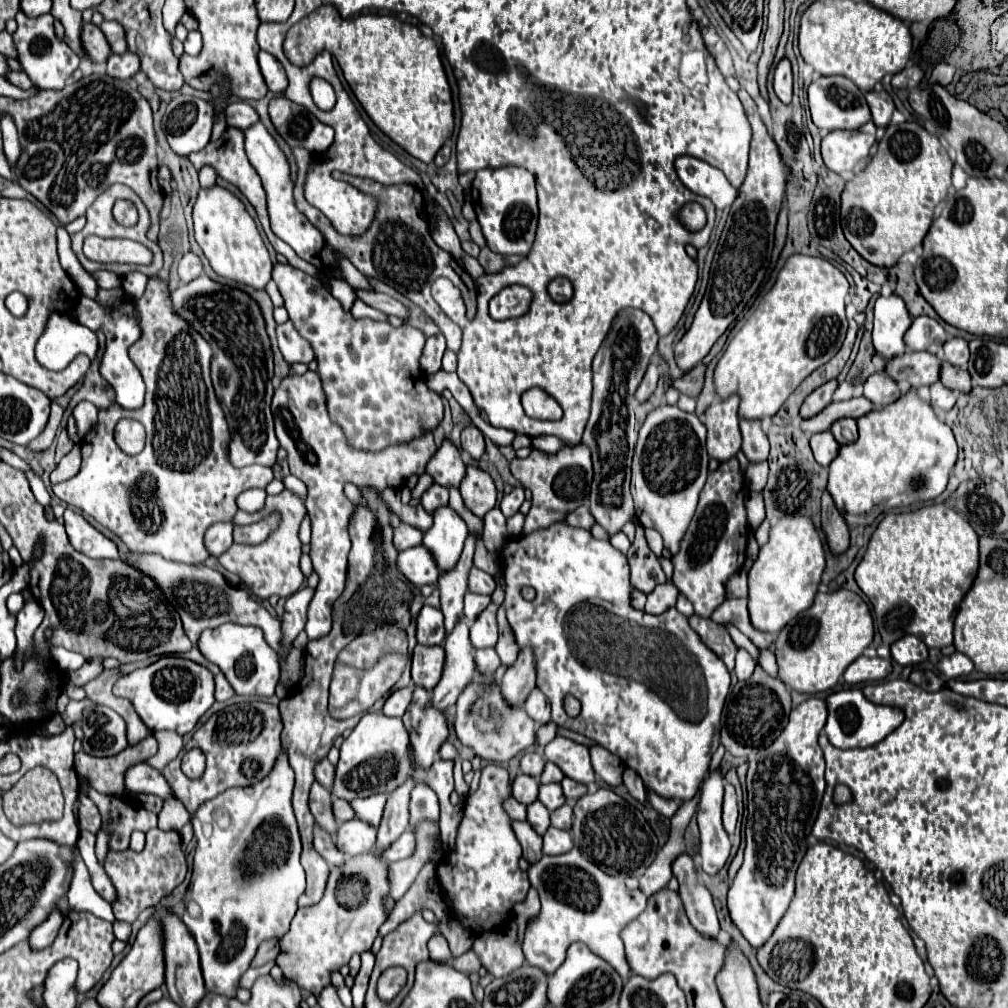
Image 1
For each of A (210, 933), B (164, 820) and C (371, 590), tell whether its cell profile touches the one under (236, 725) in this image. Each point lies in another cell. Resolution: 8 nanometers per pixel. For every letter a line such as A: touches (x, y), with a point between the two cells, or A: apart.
A: touches (239, 786)
B: touches (182, 803)
C: touches (282, 727)

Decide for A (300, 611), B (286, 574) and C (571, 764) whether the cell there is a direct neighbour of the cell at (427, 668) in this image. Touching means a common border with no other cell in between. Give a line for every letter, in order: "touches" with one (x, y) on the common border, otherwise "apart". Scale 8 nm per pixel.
A: apart
B: apart
C: apart

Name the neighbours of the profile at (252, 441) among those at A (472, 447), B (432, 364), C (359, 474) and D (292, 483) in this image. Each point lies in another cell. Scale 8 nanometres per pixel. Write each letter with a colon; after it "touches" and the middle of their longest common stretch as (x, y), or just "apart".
A: apart
B: apart
C: touches (273, 419)
D: apart

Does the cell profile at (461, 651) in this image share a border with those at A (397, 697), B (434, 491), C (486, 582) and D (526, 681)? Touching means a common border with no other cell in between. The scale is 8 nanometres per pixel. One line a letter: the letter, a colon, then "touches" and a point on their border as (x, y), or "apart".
A: apart
B: apart
C: apart
D: apart

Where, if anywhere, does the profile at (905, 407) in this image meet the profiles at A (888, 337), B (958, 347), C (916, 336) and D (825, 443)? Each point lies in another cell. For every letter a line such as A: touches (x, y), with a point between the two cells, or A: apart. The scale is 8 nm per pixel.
A: apart
B: apart
C: apart
D: touches (834, 458)

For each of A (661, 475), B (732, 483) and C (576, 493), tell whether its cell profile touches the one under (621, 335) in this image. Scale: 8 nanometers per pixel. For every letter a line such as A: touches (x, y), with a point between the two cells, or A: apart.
A: touches (631, 476)
B: apart
C: touches (592, 469)

